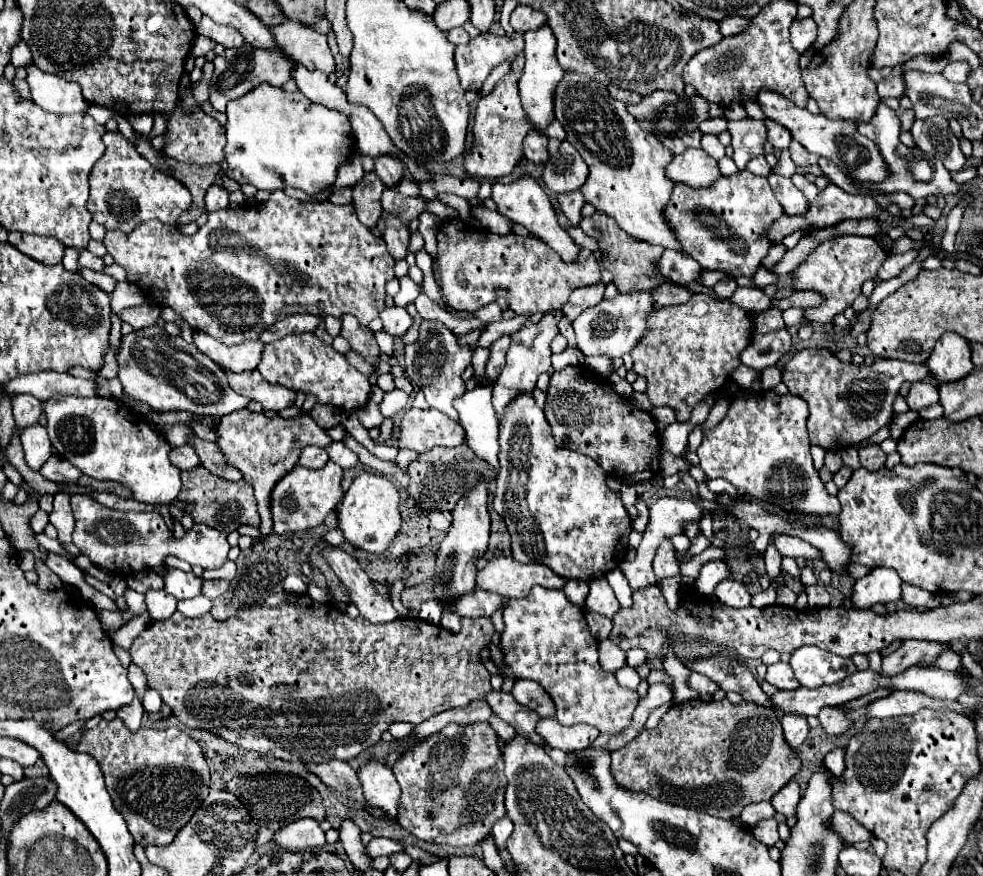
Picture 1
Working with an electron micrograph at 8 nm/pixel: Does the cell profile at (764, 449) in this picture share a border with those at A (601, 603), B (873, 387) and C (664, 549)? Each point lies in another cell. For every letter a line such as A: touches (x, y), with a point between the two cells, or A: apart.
A: apart
B: touches (808, 415)
C: apart

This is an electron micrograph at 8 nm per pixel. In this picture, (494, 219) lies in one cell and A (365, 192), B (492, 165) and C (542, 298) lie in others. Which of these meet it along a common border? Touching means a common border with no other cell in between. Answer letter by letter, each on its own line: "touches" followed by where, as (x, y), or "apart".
A: apart
B: apart
C: touches (493, 232)

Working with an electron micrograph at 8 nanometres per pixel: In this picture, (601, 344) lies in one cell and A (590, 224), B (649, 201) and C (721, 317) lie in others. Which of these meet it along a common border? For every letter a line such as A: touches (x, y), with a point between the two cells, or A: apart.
A: touches (634, 292)
B: apart
C: touches (645, 330)

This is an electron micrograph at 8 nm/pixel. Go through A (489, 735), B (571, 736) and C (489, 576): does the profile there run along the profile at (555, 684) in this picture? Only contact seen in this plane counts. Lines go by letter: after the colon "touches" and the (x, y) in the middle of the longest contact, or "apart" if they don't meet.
A: apart
B: touches (576, 724)
C: touches (535, 586)

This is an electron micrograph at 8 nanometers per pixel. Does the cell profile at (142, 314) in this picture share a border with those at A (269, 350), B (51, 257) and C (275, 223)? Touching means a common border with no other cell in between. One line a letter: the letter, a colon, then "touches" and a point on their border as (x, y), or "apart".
A: apart
B: apart
C: touches (153, 304)

